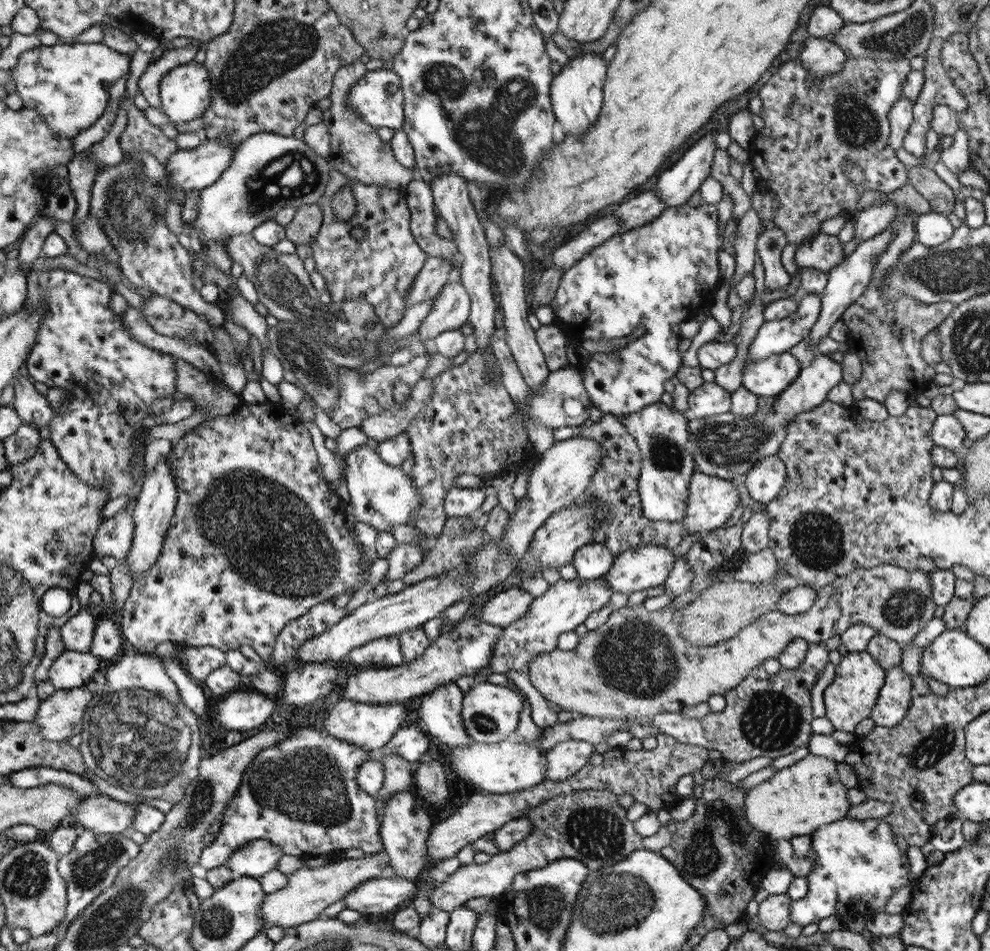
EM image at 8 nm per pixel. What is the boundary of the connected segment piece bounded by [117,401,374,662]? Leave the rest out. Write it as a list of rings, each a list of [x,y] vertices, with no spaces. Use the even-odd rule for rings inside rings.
[[[267,401],[254,405],[242,404],[236,412],[202,422],[197,429],[176,439],[174,448],[170,452],[169,462],[177,468],[175,476],[177,476],[178,501],[174,508],[174,517],[170,522],[168,537],[156,563],[146,570],[146,574],[140,579],[133,581],[132,590],[124,602],[122,615],[117,617],[126,635],[126,642],[134,651],[153,653],[158,644],[166,641],[181,643],[183,646],[214,646],[225,652],[239,650],[242,644],[248,644],[254,648],[258,656],[268,662],[273,656],[277,638],[286,625],[305,616],[310,609],[326,599],[336,600],[338,596],[349,593],[350,590],[354,594],[370,579],[370,568],[374,566],[374,562],[368,560],[368,565],[363,569],[365,555],[362,553],[362,574],[360,574],[360,554],[350,538],[350,532],[344,522],[344,514],[340,514],[344,510],[342,500],[340,497],[332,498],[334,494],[330,492],[330,488],[326,488],[310,431],[296,418],[297,416],[292,416],[289,408],[282,403]]]

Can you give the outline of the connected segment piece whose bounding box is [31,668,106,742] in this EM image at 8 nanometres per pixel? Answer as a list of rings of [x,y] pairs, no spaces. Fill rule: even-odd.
[[[105,668],[103,670],[99,669],[95,678],[82,686],[82,688],[55,690],[46,700],[40,701],[38,715],[31,723],[38,726],[44,740],[54,740],[56,742],[81,734],[82,727],[85,725],[86,709],[89,708],[90,701],[93,700],[94,696],[106,689],[105,671]]]

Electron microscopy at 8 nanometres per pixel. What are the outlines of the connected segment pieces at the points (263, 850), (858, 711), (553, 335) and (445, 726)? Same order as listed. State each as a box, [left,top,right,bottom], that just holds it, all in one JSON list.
[[226,840,283,878],[823,651,885,733],[535,325,575,373],[418,683,472,747]]

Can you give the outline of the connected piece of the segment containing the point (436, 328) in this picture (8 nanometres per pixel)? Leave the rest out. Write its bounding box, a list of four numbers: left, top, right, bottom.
[416,278,471,341]

